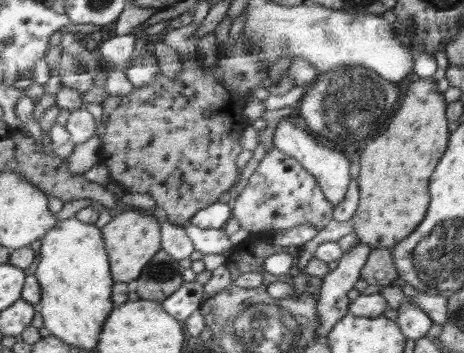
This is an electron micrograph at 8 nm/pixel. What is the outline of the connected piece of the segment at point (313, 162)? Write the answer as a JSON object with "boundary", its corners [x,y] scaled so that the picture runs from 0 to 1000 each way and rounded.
{"boundary":[[[636,326],[610,331],[599,343],[597,363],[591,365],[591,419],[616,431],[619,439],[634,442],[670,496],[681,501],[696,552],[716,575],[718,592],[733,581],[746,561],[746,541],[756,518],[752,490],[754,456],[733,431],[698,416],[683,388],[672,382],[651,348],[636,334]]]}

